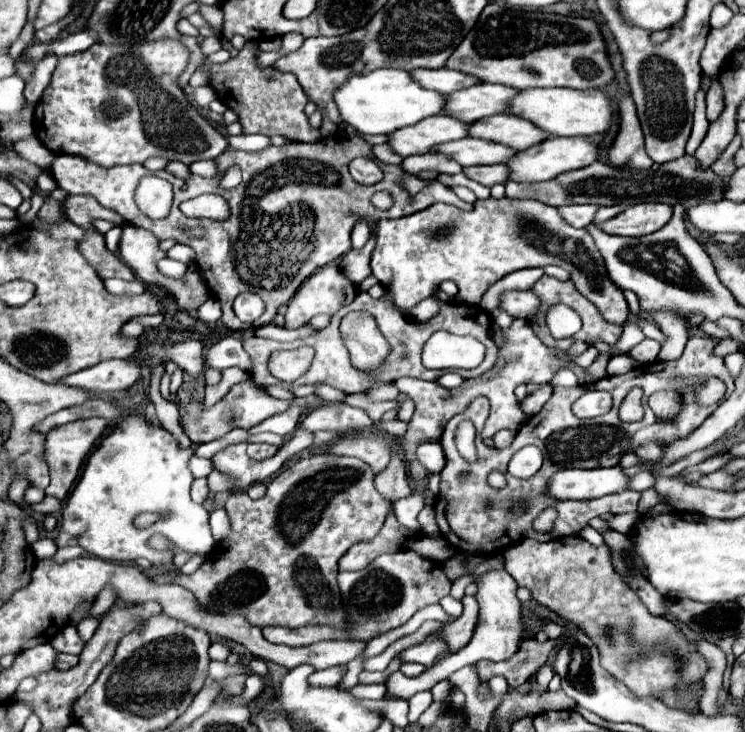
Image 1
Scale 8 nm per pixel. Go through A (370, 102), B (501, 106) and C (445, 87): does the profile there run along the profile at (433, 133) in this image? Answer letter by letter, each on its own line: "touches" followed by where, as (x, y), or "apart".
A: touches (415, 123)
B: touches (456, 117)
C: apart

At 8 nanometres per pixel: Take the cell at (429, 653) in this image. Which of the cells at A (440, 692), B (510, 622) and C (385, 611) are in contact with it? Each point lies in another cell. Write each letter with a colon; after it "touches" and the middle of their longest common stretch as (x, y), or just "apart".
A: apart
B: touches (434, 663)
C: apart

